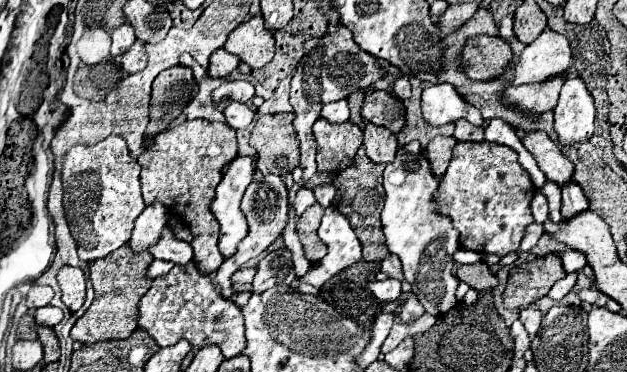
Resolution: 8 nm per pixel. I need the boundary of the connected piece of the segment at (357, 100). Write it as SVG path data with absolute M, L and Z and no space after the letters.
M359 91L359 93L351 93L351 97L347 97L347 103L349 103L349 109L351 109L351 123L359 125L361 129L365 127L365 121L361 117L361 107L363 107L363 101L365 101L365 93Z

